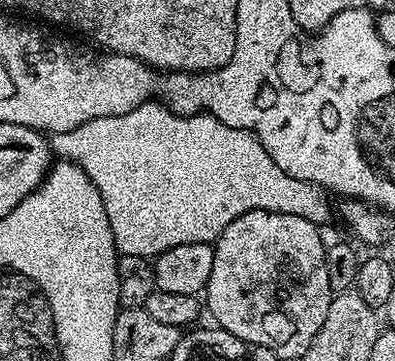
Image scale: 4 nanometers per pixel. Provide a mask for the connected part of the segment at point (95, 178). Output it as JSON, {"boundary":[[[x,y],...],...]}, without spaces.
{"boundary":[[[146,102],[127,114],[119,114],[111,118],[95,118],[91,122],[83,122],[83,126],[70,132],[52,133],[51,148],[58,157],[79,165],[91,178],[91,182],[95,182],[95,190],[99,190],[99,198],[103,198],[103,210],[107,210],[107,222],[111,222],[111,234],[115,238],[115,246],[122,256],[156,258],[159,254],[163,254],[175,246],[213,244],[219,238],[219,234],[223,234],[223,230],[227,230],[227,226],[231,226],[231,222],[235,222],[235,218],[239,218],[239,214],[247,214],[251,210],[299,214],[299,218],[307,218],[312,224],[318,226],[325,226],[329,220],[330,197],[324,188],[317,184],[308,184],[299,178],[291,178],[291,174],[279,170],[279,166],[275,166],[275,162],[271,162],[271,154],[267,154],[267,150],[263,150],[263,146],[254,138],[252,132],[244,132],[238,128],[227,126],[208,114],[178,116],[177,113],[172,112],[160,102]]]}

